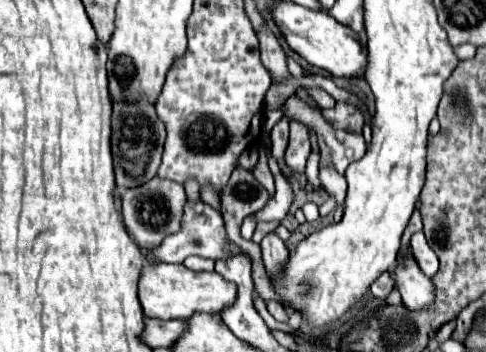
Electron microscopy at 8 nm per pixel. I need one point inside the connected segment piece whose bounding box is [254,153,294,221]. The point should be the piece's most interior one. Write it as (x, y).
(276, 210)

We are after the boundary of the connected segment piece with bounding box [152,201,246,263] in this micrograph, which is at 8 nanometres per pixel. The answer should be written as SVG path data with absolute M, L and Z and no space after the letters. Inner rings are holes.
M200 201L192 207L190 203L186 203L184 213L186 213L186 219L184 219L178 235L168 235L162 241L162 247L156 247L152 251L156 261L184 263L184 259L190 257L190 255L198 255L198 257L204 257L204 259L218 261L218 259L230 259L234 255L246 255L246 253L242 253L242 249L236 243L230 243L230 239L226 235L226 229L224 229L224 223L222 223L222 215L218 211L214 211L210 205Z

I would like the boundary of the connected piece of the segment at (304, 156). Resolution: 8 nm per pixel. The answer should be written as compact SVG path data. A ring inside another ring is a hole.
M290 125L290 145L286 149L286 165L292 173L304 173L310 155L310 137L306 125Z

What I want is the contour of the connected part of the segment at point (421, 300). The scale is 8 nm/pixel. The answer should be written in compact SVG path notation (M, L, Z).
M412 255L408 257L404 267L400 267L400 263L396 265L396 281L406 309L422 311L430 307L430 303L434 303L434 283L426 275L422 275Z

